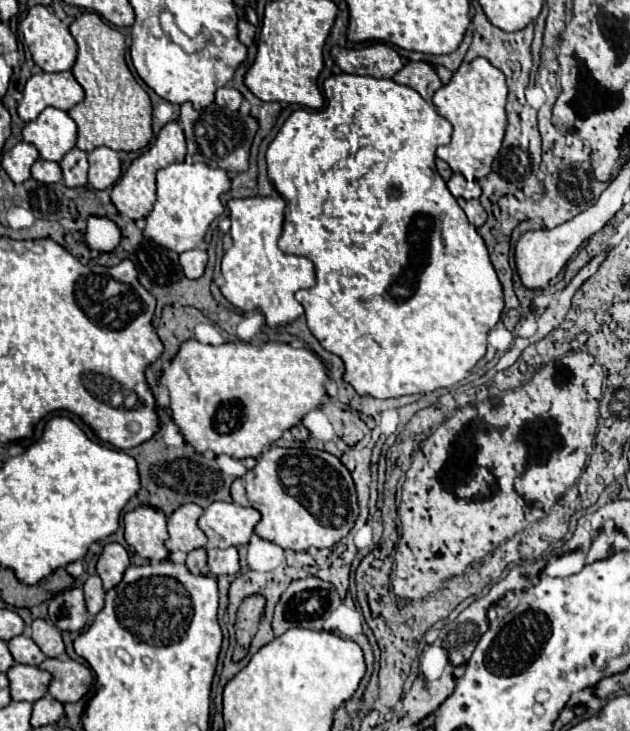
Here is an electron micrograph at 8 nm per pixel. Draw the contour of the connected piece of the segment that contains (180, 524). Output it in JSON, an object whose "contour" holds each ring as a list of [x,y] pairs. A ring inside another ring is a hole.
{"contour":[[[183,504],[167,518],[169,540],[165,542],[165,548],[169,552],[191,552],[195,548],[205,548],[207,536],[197,526],[201,512],[203,508],[197,504]]]}

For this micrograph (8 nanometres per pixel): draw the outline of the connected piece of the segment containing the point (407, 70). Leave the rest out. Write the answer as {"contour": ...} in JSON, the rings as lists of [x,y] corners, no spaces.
{"contour":[[[409,62],[409,64],[405,64],[393,76],[393,80],[397,84],[405,84],[405,86],[417,90],[427,102],[431,102],[431,96],[435,94],[435,90],[441,88],[441,80],[439,80],[437,72],[427,62]]]}

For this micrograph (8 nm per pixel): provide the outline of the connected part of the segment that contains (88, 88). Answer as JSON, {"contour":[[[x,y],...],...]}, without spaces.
{"contour":[[[83,12],[69,28],[79,46],[71,72],[85,90],[85,100],[69,110],[69,116],[77,124],[77,148],[85,152],[97,146],[125,152],[143,150],[153,138],[151,100],[125,62],[125,36],[93,12]]]}

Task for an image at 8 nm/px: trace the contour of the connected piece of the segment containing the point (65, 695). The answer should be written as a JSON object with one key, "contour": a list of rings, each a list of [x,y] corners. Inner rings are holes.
{"contour":[[[45,658],[39,668],[51,674],[49,694],[63,704],[83,698],[93,682],[91,670],[71,658]]]}

